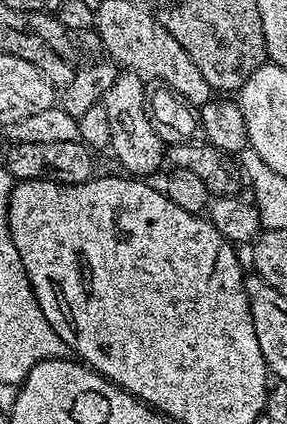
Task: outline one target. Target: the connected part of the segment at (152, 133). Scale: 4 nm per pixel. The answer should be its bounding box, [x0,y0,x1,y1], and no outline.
[100,71,168,178]

